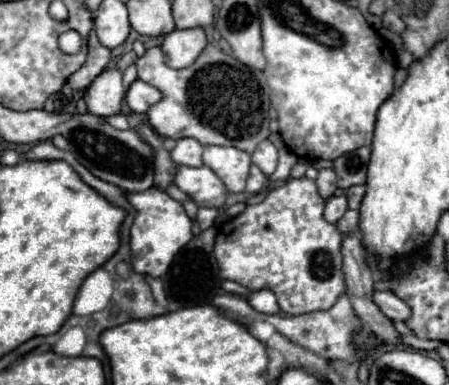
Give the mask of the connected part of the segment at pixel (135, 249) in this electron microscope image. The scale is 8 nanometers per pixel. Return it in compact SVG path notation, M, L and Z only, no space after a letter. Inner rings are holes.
M155 187L143 193L127 193L127 201L135 209L135 219L129 229L133 271L149 277L163 277L163 273L167 273L169 265L173 263L175 253L193 237L191 219L179 201L171 199L165 191Z

